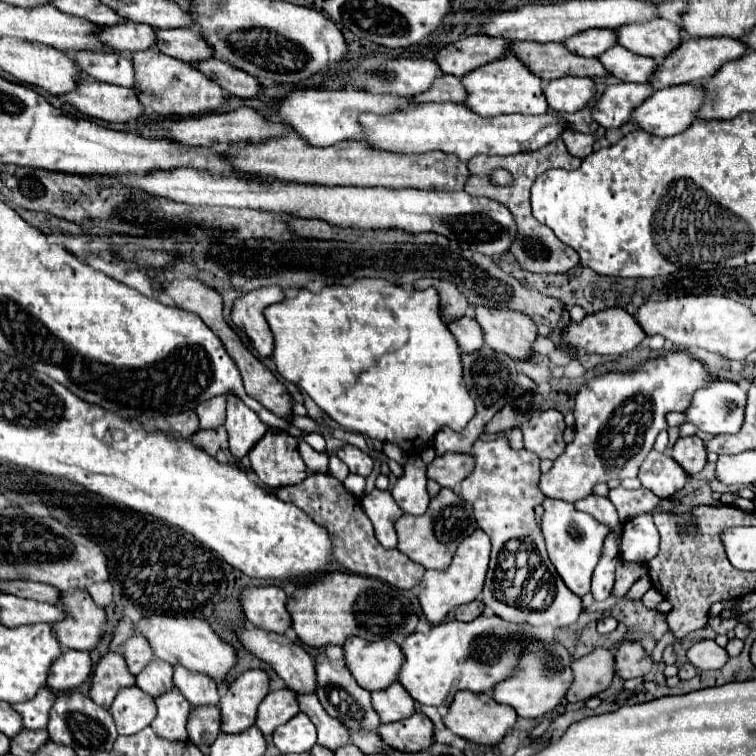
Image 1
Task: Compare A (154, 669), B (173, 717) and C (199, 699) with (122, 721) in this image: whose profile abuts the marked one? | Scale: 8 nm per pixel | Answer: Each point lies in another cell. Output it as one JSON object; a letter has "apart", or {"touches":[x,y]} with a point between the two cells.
{"A":{"touches":[145,691]},"B":{"touches":[156,712]},"C":"apart"}

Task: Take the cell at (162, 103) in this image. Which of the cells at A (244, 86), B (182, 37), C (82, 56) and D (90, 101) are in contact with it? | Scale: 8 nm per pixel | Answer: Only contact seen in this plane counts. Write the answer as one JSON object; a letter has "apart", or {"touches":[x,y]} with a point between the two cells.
{"A":{"touches":[208,78]},"B":{"touches":[170,56]},"C":{"touches":[133,70]},"D":{"touches":[138,100]}}

